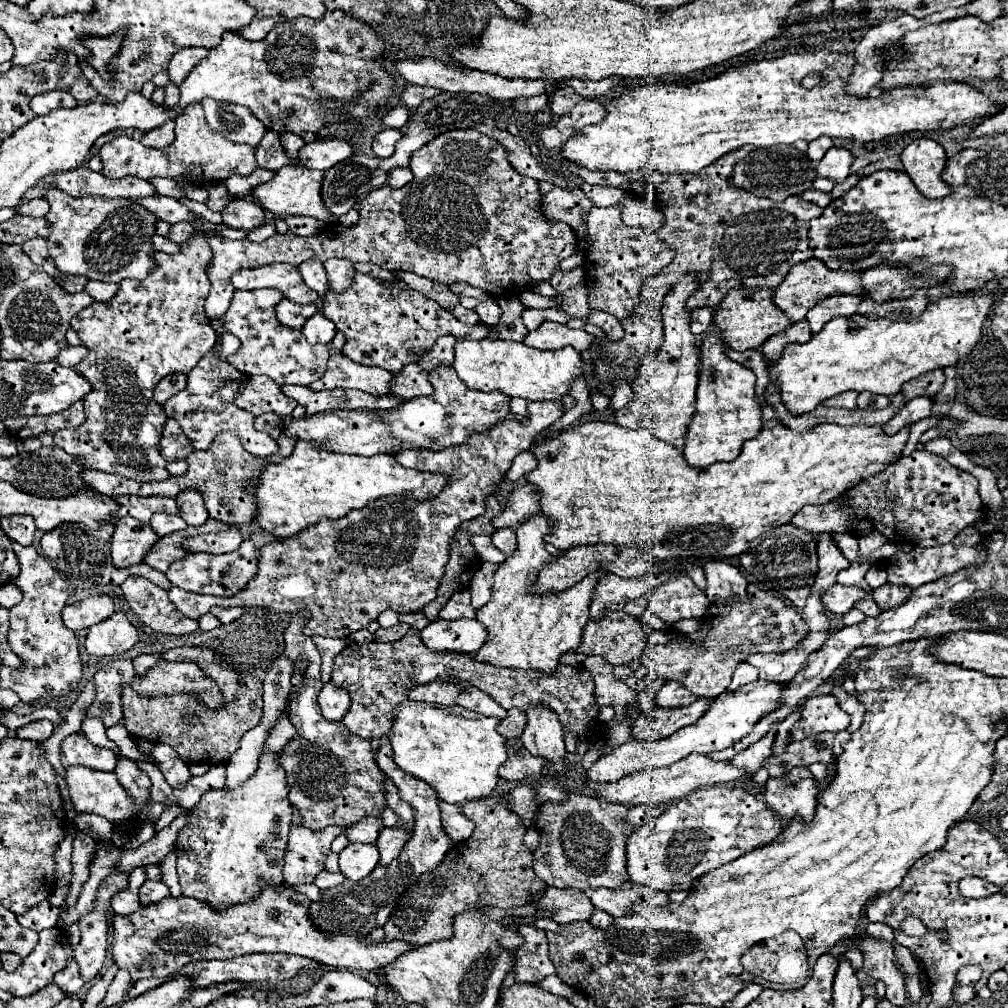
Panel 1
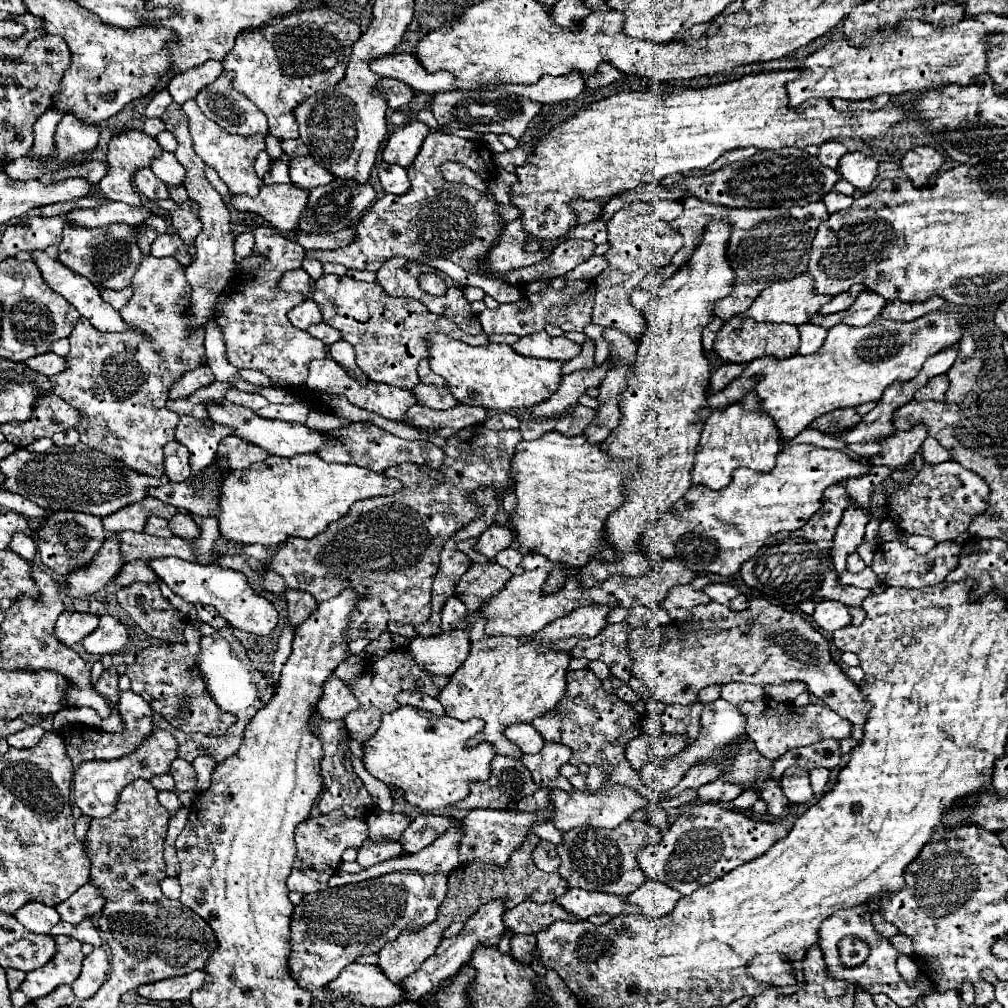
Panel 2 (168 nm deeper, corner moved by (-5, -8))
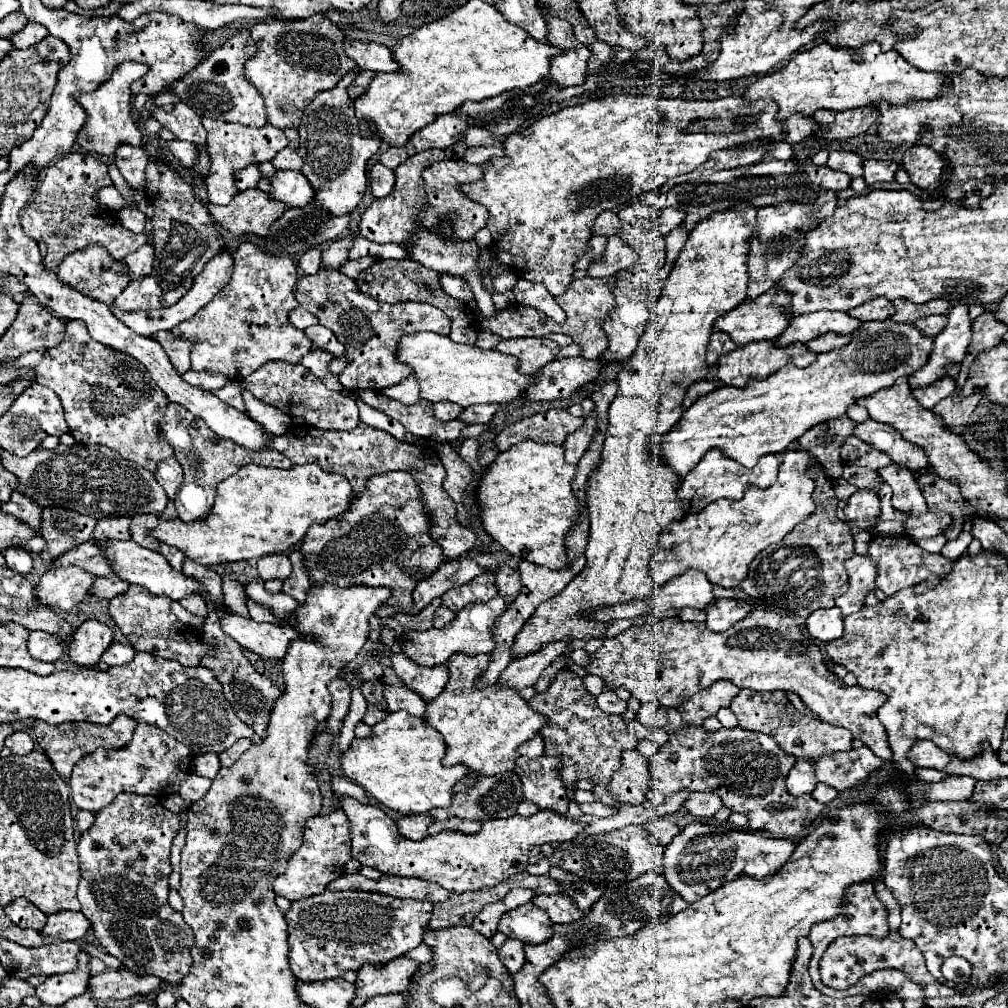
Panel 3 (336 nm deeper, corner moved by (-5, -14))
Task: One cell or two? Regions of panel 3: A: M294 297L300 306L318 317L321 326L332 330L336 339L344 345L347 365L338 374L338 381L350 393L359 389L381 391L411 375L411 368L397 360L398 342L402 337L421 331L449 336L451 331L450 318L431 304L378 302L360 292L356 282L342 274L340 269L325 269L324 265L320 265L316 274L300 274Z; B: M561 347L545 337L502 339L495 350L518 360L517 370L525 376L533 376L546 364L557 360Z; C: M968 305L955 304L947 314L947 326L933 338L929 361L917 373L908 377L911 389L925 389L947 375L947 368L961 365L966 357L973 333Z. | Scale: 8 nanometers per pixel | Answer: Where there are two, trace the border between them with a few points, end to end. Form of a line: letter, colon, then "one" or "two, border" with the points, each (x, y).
A: one
B: one
C: one

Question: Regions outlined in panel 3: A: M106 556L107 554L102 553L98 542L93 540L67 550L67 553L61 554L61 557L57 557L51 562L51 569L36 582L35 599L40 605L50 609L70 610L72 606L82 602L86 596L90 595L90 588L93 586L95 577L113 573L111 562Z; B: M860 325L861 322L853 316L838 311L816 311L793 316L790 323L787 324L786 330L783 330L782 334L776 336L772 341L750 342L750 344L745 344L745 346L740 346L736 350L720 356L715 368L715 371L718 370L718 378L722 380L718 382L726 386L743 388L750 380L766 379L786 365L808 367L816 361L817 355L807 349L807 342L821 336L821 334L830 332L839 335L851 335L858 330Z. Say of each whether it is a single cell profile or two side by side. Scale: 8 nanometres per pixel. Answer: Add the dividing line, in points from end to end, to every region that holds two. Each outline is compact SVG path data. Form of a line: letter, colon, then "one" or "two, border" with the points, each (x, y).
A: two, border (51, 568), (65, 567), (73, 564), (88, 571), (94, 577)
B: two, border (771, 342), (778, 347), (794, 342), (805, 344)

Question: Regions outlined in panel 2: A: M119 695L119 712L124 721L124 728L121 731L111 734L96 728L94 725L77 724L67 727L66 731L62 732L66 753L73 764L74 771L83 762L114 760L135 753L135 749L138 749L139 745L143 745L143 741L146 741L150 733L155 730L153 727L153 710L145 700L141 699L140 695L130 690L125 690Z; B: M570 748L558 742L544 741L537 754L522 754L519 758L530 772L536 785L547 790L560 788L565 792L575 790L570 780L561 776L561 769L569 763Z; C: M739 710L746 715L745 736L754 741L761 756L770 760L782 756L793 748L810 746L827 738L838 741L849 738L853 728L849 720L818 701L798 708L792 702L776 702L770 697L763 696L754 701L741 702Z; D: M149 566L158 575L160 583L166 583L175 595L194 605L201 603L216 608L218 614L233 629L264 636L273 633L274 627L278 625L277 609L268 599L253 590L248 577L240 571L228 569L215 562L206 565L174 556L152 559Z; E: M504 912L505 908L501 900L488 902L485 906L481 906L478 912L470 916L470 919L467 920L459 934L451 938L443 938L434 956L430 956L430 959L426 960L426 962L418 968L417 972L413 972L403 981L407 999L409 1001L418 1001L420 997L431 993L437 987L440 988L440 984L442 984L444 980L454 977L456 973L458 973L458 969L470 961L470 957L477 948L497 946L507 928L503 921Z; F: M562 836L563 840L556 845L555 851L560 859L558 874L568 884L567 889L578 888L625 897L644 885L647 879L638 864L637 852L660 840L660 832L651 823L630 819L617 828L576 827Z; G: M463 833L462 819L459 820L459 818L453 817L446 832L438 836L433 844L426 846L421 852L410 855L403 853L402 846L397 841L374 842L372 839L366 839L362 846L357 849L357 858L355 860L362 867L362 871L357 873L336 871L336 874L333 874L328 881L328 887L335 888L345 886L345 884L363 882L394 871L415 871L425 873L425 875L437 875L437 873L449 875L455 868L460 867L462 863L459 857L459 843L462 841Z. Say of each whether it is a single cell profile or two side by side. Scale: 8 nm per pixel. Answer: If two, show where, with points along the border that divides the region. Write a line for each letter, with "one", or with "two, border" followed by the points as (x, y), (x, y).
A: one
B: one
C: one
D: one
E: one
F: one
G: two, border (403, 854), (382, 861), (362, 869)

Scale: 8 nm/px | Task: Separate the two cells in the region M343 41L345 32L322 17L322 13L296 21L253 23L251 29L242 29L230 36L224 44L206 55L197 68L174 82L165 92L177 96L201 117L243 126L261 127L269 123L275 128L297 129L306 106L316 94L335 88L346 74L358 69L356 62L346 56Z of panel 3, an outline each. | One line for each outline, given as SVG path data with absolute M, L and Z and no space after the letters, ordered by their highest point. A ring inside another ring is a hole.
M322 13L314 14L306 19L296 21L268 21L251 24L251 38L257 45L255 58L245 63L243 77L258 89L258 93L265 102L268 123L275 128L286 129L300 126L300 121L306 106L312 102L316 94L335 88L336 84L349 74L358 69L354 60L346 56L343 41L345 32L331 24L330 20L322 17Z
M242 29L230 36L224 44L206 55L197 68L193 68L165 92L172 93L187 104L198 116L237 123L243 126L261 127L268 123L265 102L258 89L243 77L245 63L255 58L257 45L249 29Z

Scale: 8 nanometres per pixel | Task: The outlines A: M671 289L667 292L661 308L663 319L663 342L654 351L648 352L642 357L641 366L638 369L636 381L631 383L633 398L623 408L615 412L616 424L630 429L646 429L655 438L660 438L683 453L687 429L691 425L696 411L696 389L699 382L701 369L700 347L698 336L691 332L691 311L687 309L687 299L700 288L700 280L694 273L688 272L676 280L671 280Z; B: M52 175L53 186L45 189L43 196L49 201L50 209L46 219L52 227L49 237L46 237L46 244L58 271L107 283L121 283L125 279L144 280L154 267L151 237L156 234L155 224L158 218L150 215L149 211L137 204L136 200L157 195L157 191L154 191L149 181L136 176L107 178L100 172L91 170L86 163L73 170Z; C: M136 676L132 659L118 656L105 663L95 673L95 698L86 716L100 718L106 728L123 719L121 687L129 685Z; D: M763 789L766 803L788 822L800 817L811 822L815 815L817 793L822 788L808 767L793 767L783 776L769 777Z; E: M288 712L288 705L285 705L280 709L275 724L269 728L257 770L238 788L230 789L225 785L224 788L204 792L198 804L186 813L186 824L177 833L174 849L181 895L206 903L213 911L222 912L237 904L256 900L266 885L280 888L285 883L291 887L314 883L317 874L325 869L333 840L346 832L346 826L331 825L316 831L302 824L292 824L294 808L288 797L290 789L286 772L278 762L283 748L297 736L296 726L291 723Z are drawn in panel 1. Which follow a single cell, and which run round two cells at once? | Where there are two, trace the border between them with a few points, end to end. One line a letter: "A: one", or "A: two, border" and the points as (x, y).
A: one
B: two, border (52, 187), (54, 186), (73, 196), (129, 197), (135, 201)
C: one
D: one
E: two, border (292, 824), (287, 834), (281, 870), (282, 877), (286, 882)

